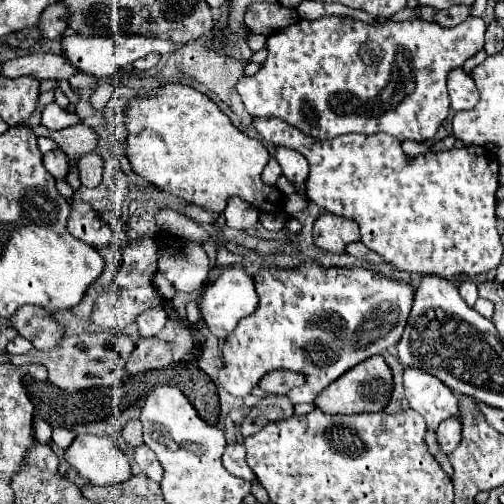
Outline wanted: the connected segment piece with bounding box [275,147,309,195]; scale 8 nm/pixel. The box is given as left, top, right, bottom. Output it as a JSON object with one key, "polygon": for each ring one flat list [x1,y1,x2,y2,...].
{"polygon":[[277,147,275,159,279,161,283,175,295,185,297,193,305,195,305,181,307,181,307,175,309,175,307,159,303,155,299,155,297,151,291,151,291,149,285,149,285,147]]}

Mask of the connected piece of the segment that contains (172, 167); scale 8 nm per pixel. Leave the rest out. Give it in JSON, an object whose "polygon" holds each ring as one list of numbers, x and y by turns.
{"polygon":[[167,83,159,95,133,97,125,107,127,159,133,173,157,189,189,203,223,213,229,197,241,197,259,211,283,211,283,193,261,181,269,153,261,141,243,135,203,93,181,83]]}

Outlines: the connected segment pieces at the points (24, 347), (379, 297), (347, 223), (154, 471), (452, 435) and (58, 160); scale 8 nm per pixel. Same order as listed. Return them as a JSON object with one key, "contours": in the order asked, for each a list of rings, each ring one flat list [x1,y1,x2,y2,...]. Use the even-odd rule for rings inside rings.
{"contours":[[[17,337,17,339,13,339,9,345,7,345,7,353,11,355,23,355,23,353,27,353,27,351,31,351,33,349,33,345,25,339,25,337]],[[307,259,303,265,287,269,263,267,253,281,259,295,259,307,253,315,241,319,223,343,223,367,219,369,218,380,233,397,245,397,257,387,257,371,291,369,307,375,305,385,299,387,299,403,311,403,347,369,395,347,403,335,411,303,415,301,415,289,409,283,389,279,363,267,325,267,317,259]],[[323,213,313,225,313,241,315,245,331,251,343,253,347,243,359,239,359,227,355,221,337,217,333,213]],[[135,447,133,449,133,459,135,459,135,465,153,481,161,481,161,475,163,475,163,469,155,457,155,453,149,449,149,447]],[[451,417,451,419,445,419,439,427,437,427,437,443,441,447,441,451,445,455,449,455,461,441,461,425,459,425,459,419,457,417]],[[55,149,55,151,49,151,43,155,43,163,47,167,47,171,55,177,55,179,63,179,67,175,67,155,63,149]]]}

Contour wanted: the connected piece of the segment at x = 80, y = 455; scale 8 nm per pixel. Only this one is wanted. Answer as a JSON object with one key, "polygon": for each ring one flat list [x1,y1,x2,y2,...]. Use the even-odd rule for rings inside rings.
{"polygon":[[77,435,65,451,65,461,95,485,117,485,131,477,125,453,107,437]]}

